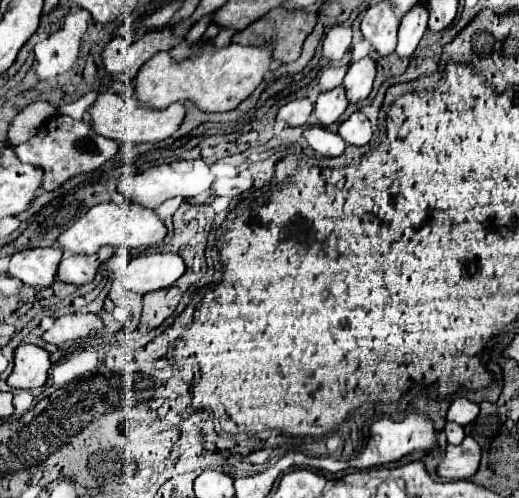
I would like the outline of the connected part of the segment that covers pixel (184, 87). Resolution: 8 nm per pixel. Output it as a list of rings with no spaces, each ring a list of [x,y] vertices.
[[[198,41],[190,57],[180,63],[172,61],[170,51],[156,53],[132,81],[132,95],[138,99],[140,107],[150,107],[156,111],[166,109],[172,103],[192,101],[194,107],[204,113],[226,113],[252,95],[270,69],[270,63],[272,49],[268,45],[244,47],[232,43],[224,49],[214,49],[210,41]]]

